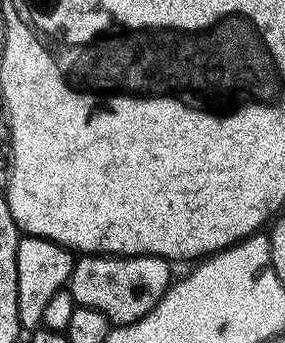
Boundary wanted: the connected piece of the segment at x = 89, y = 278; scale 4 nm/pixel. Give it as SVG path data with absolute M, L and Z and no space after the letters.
M83 255L71 270L69 290L76 304L105 313L112 325L128 327L163 299L173 282L172 264L156 255Z

